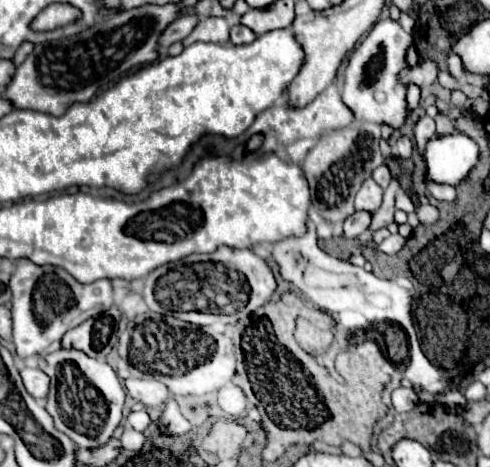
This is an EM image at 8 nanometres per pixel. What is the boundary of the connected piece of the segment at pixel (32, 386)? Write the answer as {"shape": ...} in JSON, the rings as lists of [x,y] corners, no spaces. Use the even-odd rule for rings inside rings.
{"shape":[[[29,367],[21,369],[19,373],[27,393],[33,395],[35,399],[45,399],[45,393],[49,391],[49,377],[45,377],[41,369],[29,369]]]}

